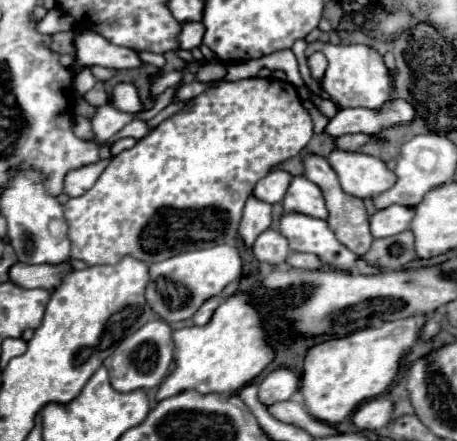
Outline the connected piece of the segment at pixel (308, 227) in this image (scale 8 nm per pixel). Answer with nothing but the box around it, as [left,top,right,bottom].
[279,212,383,276]

